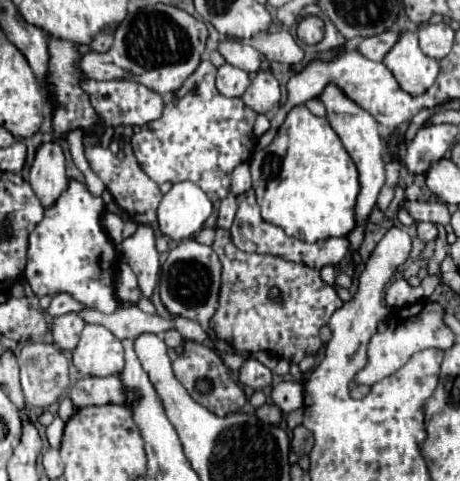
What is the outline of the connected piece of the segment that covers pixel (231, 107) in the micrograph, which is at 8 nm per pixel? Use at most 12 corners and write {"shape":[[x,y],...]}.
{"shape":[[204,60],[132,136],[156,182],[212,202],[258,138],[256,112]]}

